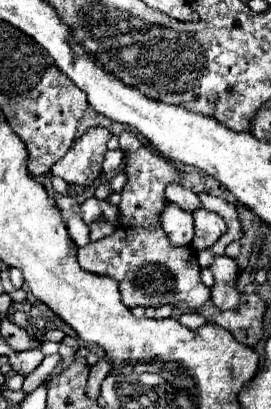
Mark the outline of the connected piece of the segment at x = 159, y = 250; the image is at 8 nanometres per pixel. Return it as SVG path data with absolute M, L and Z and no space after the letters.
M134 132L120 134L120 150L126 156L126 184L122 188L120 220L116 232L86 246L76 246L76 258L82 270L110 276L118 282L122 302L128 308L136 306L164 306L172 304L182 312L192 312L210 300L210 288L200 278L200 266L196 250L192 246L174 246L162 230L160 216L168 204L166 186L178 184L182 172L174 162L156 154L150 146L144 146Z

